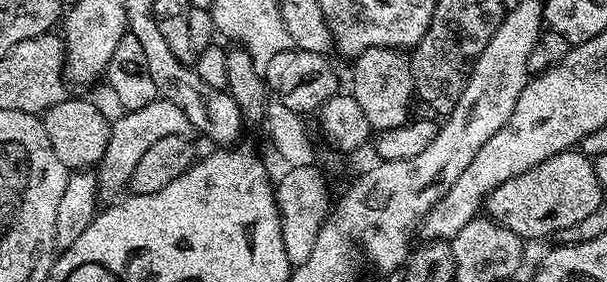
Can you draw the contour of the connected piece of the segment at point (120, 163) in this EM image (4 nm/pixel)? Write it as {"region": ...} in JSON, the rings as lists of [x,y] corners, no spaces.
{"region":[[[159,96],[150,104],[146,104],[146,108],[129,110],[121,115],[117,122],[115,119],[111,123],[112,131],[110,140],[106,144],[106,152],[94,170],[96,192],[99,201],[104,204],[117,201],[125,193],[128,181],[132,179],[134,168],[138,160],[142,160],[146,148],[154,148],[155,142],[164,139],[165,136],[188,136],[193,133],[190,120],[186,120],[186,112],[182,112],[178,104]]]}

